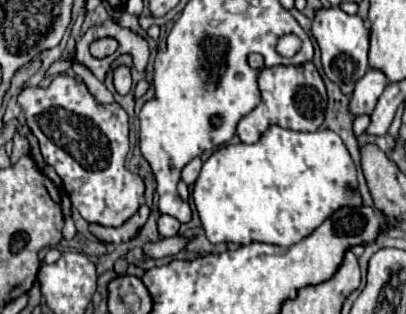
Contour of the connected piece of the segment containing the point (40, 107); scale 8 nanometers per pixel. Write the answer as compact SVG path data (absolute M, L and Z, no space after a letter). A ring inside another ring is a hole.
M58 75L46 89L26 85L16 101L38 139L44 161L56 169L72 205L88 223L120 227L138 211L144 181L124 165L130 147L128 115L118 103L98 103L82 81L68 75Z

